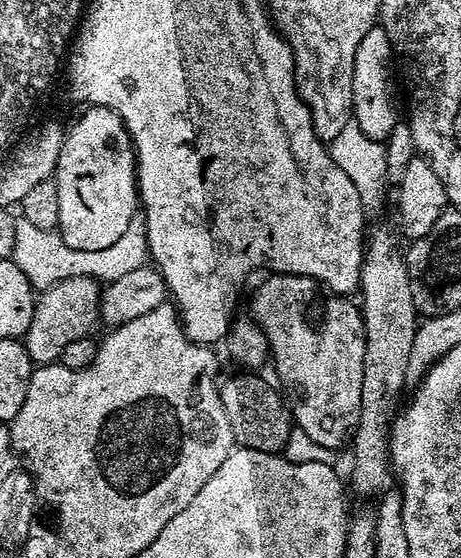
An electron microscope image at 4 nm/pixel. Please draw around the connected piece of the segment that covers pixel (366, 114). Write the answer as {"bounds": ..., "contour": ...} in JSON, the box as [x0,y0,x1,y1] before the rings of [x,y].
{"bounds":[352,25,400,141],"contour":[[[381,25],[368,29],[368,33],[364,33],[364,41],[360,41],[360,49],[356,49],[356,61],[352,69],[352,105],[354,106],[352,119],[360,125],[360,129],[364,129],[364,133],[368,133],[368,137],[383,141],[390,138],[392,129],[400,122],[398,103],[394,100],[394,87],[390,84],[390,59],[392,63],[392,52],[386,30]]]}

